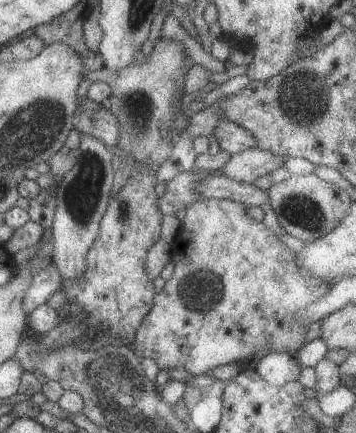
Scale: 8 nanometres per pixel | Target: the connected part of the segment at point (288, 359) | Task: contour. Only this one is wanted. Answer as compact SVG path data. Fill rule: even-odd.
M268 352L253 367L266 383L273 386L294 382L302 368L298 359L286 352Z

